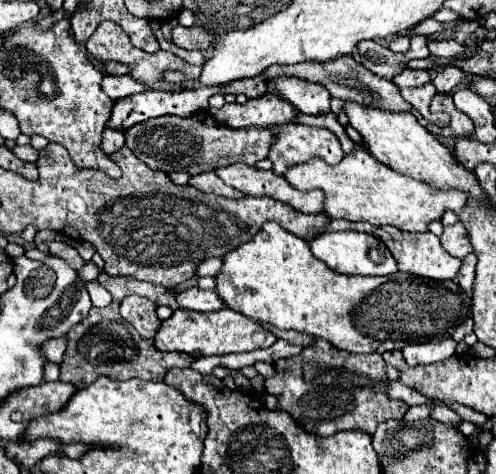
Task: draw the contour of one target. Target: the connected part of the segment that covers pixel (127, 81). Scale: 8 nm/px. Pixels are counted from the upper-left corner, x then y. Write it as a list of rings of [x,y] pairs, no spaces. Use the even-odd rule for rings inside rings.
[[[107,76],[107,80],[103,80],[101,88],[105,90],[105,94],[111,100],[119,100],[119,98],[145,90],[145,86],[141,82],[135,82],[131,76]]]

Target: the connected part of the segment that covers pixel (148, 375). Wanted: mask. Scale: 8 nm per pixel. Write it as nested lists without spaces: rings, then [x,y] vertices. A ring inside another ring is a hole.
[[[101,272],[97,278],[99,284],[103,284],[111,294],[113,302],[109,308],[91,308],[89,316],[75,324],[67,332],[67,352],[61,362],[61,382],[69,382],[77,388],[85,388],[91,382],[95,382],[99,376],[107,376],[113,380],[129,380],[129,378],[141,378],[141,380],[163,380],[167,370],[171,368],[185,368],[191,366],[193,358],[179,352],[159,352],[155,350],[151,340],[141,338],[129,322],[125,322],[119,314],[119,302],[135,292],[135,286],[153,286],[147,282],[139,282],[135,278],[111,278],[109,274]]]

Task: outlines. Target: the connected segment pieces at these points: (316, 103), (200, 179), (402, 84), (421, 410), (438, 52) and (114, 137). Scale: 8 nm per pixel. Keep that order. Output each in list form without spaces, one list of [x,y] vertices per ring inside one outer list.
[[[277,78],[277,80],[269,80],[269,92],[281,94],[303,114],[319,116],[329,112],[331,96],[325,86],[311,84],[299,78]]]
[[[203,172],[203,174],[197,174],[189,180],[191,186],[199,188],[201,192],[211,192],[211,194],[217,194],[217,196],[223,196],[223,198],[243,198],[243,194],[231,186],[227,186],[221,178],[217,178],[215,172]]]
[[[403,70],[393,78],[393,84],[399,88],[415,88],[415,86],[423,86],[431,80],[427,70]]]
[[[431,405],[411,406],[405,414],[405,422],[415,422],[428,418],[431,416],[432,409],[433,406]]]
[[[429,40],[429,50],[437,58],[457,58],[465,54],[465,48],[455,40]]]
[[[105,128],[105,130],[103,130],[101,150],[103,150],[105,154],[111,154],[111,152],[119,150],[123,144],[125,144],[125,136],[123,136],[123,132],[113,130],[113,128]]]

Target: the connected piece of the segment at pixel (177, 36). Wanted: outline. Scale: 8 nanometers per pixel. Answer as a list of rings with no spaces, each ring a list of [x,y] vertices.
[[[175,26],[171,30],[171,42],[179,48],[185,50],[201,50],[205,52],[211,46],[211,34],[203,28],[203,26],[191,26],[191,28],[183,28],[183,26]]]

